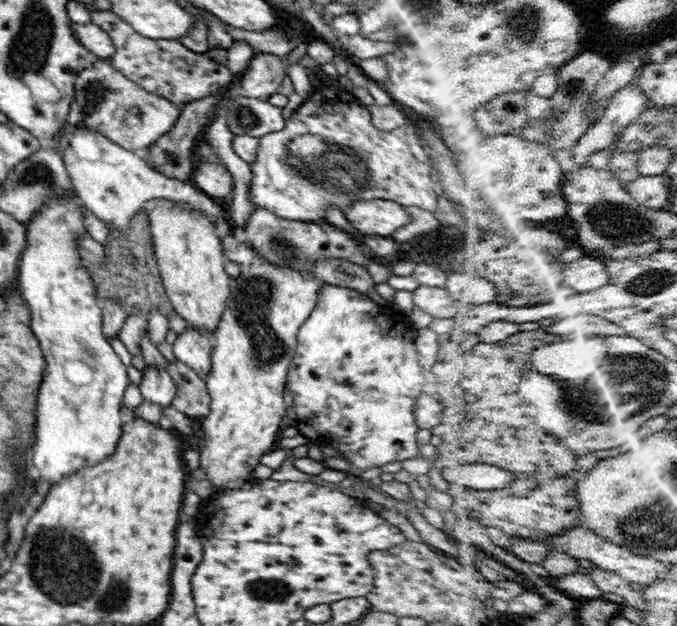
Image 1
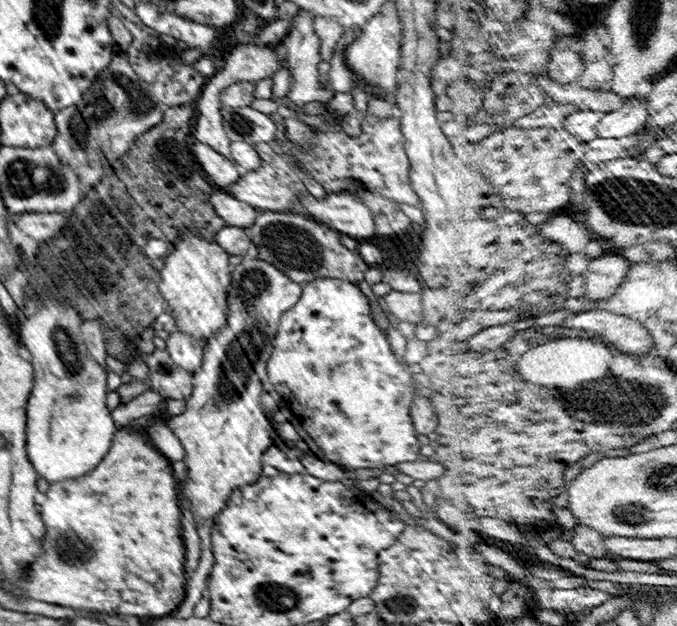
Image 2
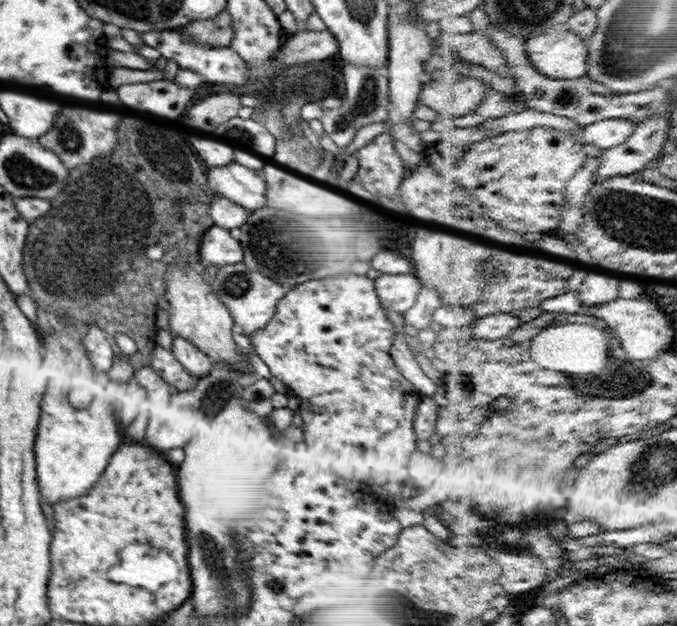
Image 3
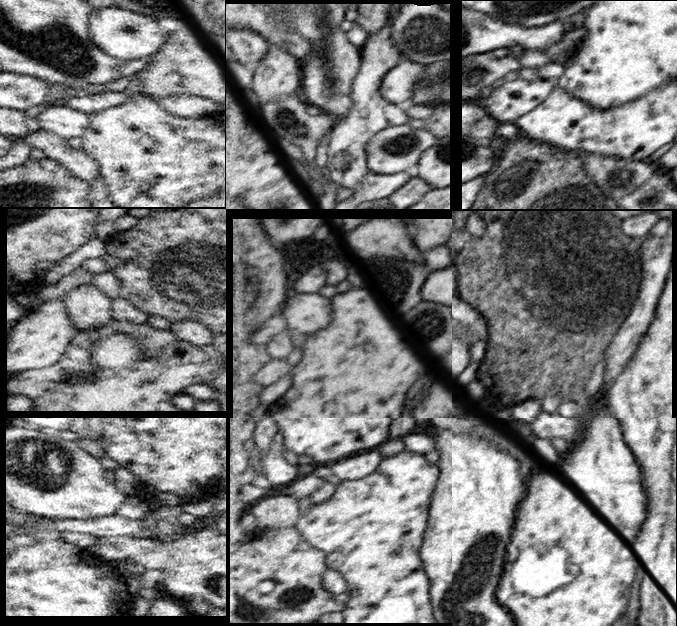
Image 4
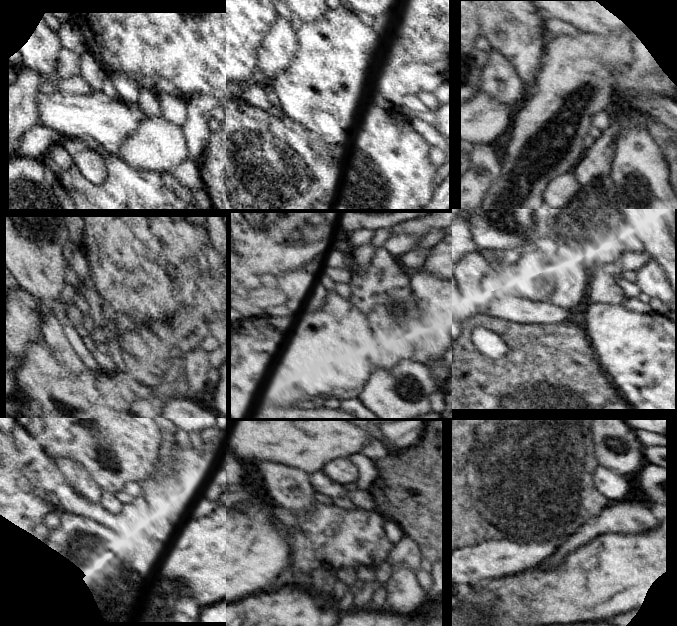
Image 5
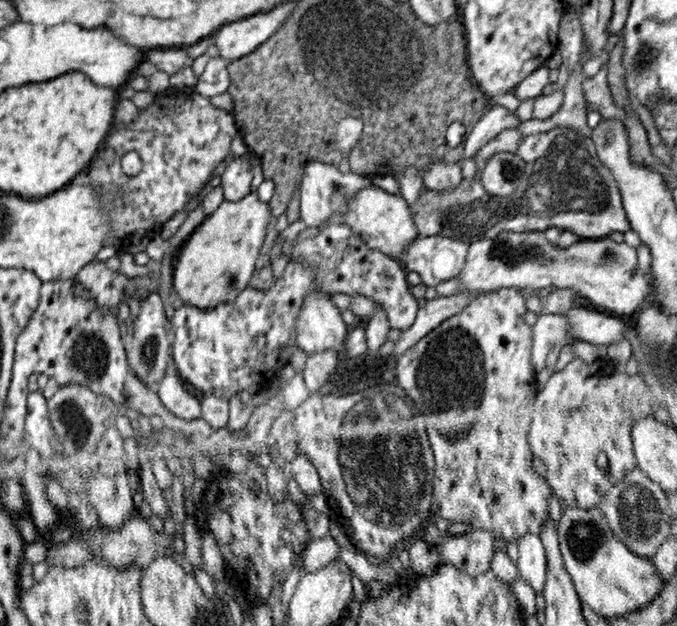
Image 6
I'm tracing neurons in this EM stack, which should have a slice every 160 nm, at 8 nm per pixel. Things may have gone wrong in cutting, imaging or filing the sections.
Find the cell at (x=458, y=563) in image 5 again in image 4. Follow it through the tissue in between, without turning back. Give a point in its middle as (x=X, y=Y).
(x=659, y=243)

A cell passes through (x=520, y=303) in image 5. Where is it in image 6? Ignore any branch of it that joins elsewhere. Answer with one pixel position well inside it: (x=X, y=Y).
(x=497, y=118)

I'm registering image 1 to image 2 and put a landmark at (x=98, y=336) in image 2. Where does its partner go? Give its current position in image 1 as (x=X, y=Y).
(x=109, y=339)

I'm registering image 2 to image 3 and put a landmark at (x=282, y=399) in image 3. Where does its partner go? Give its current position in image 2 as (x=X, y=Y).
(x=277, y=409)

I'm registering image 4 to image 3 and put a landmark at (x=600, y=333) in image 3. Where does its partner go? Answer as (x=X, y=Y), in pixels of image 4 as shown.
(x=91, y=335)

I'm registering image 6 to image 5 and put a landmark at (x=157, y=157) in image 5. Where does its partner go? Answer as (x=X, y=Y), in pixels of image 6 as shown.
(x=331, y=578)

